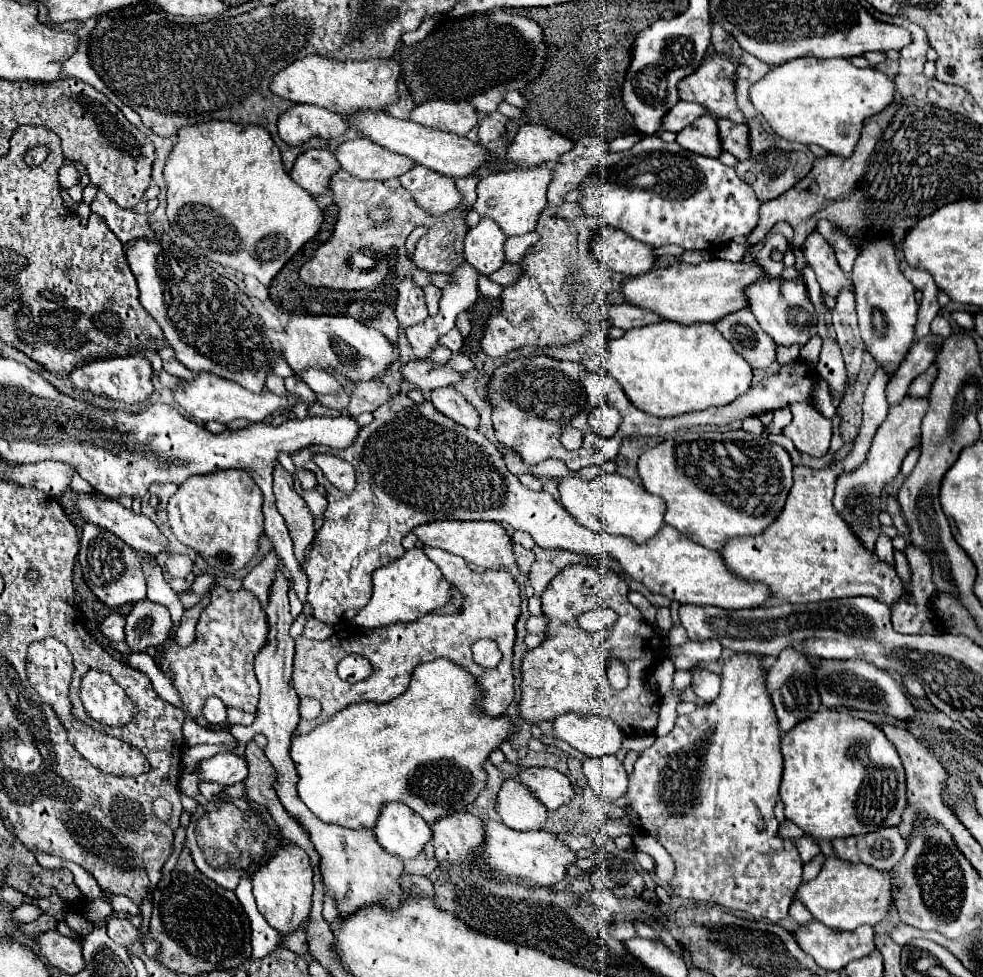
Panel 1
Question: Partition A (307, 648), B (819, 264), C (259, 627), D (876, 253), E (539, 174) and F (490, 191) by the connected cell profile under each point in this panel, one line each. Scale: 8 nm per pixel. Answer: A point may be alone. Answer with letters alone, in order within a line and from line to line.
A
B
C
D
E F

